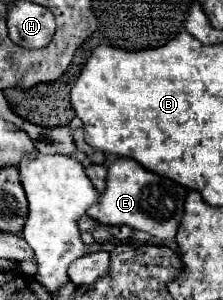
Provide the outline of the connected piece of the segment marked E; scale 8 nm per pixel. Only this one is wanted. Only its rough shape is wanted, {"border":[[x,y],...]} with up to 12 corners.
{"border":[[131,158],[87,216],[173,240],[187,188]]}

